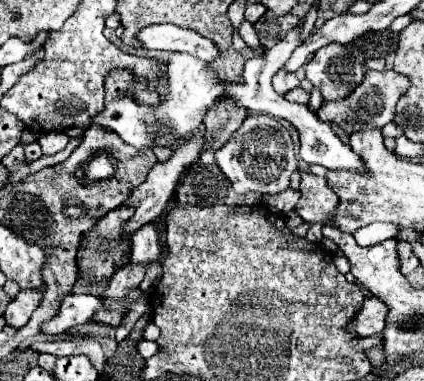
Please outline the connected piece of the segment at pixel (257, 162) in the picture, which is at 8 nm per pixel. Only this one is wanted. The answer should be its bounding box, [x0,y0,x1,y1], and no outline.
[216,116,298,194]

